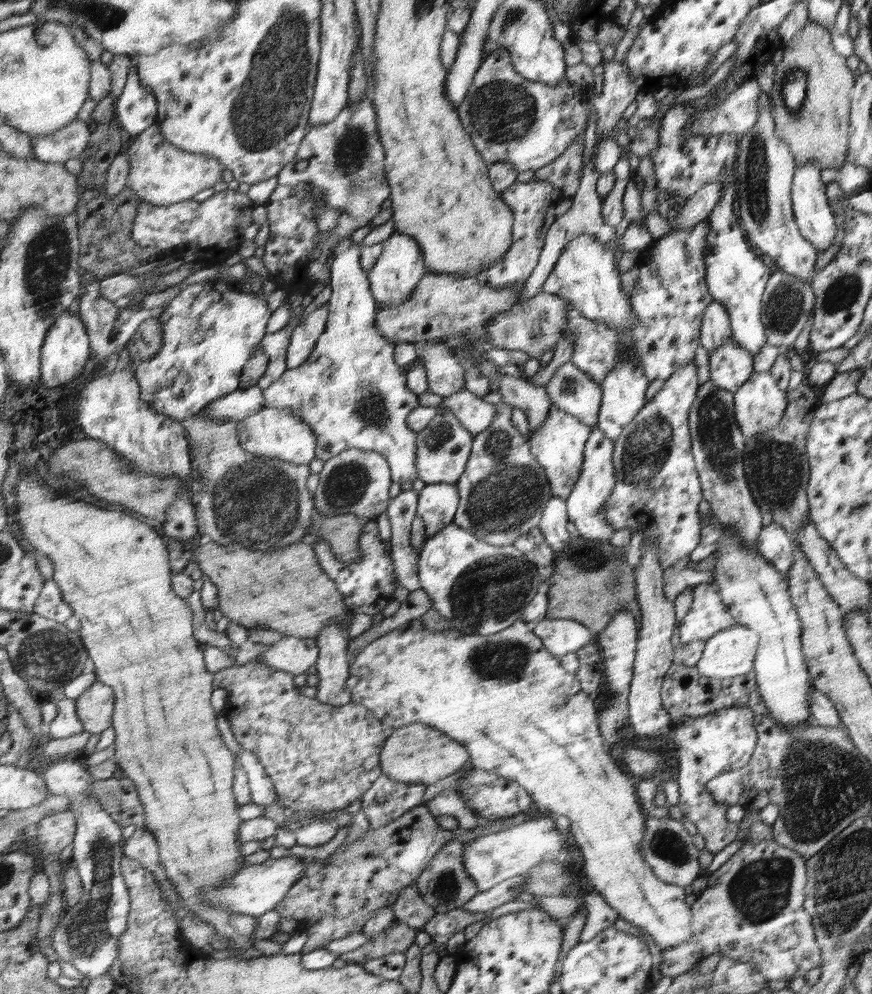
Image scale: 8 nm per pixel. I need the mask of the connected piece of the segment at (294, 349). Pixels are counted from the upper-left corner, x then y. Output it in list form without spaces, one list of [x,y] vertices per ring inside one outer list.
[[[324,303],[310,313],[300,325],[295,326],[287,348],[286,368],[298,368],[309,358],[317,344],[317,340],[325,332],[329,320],[329,306]]]

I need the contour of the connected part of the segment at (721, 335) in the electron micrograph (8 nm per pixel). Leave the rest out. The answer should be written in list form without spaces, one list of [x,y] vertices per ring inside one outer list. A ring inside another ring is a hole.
[[[713,301],[705,311],[701,324],[700,343],[708,352],[718,350],[731,338],[728,312],[722,304]]]

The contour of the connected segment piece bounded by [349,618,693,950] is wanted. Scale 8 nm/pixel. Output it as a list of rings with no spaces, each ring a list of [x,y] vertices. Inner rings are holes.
[[[418,618],[407,622],[403,627],[395,628],[392,632],[376,637],[374,642],[371,642],[356,654],[354,664],[349,666],[349,675],[358,676],[357,685],[352,688],[351,702],[365,705],[374,712],[384,728],[399,729],[408,727],[412,723],[427,724],[436,727],[449,737],[460,744],[465,745],[469,751],[469,760],[473,763],[473,768],[481,768],[486,772],[493,772],[507,780],[513,780],[526,789],[526,792],[534,799],[534,806],[540,810],[552,811],[554,817],[566,816],[570,819],[569,833],[572,844],[578,846],[582,858],[584,858],[581,874],[586,878],[594,891],[599,893],[606,901],[608,906],[611,906],[619,914],[619,918],[634,924],[634,926],[643,928],[646,936],[650,936],[651,940],[660,946],[661,950],[669,950],[671,946],[682,944],[685,940],[691,938],[691,923],[693,913],[691,906],[686,902],[686,894],[684,887],[677,884],[670,884],[656,876],[653,868],[645,860],[645,856],[641,851],[641,840],[645,838],[647,826],[644,826],[644,816],[642,810],[636,802],[636,794],[634,794],[634,780],[630,778],[630,774],[622,772],[622,768],[618,764],[614,764],[614,758],[602,748],[602,735],[598,732],[599,720],[596,720],[596,706],[594,702],[588,698],[588,694],[584,693],[580,688],[580,681],[575,674],[568,674],[560,668],[560,659],[553,656],[548,649],[545,648],[544,641],[533,629],[536,626],[536,621],[524,622],[522,618],[518,618],[506,628],[499,630],[492,635],[482,636],[478,633],[462,634],[454,628],[443,630],[442,632],[430,632],[423,628],[421,620]]]

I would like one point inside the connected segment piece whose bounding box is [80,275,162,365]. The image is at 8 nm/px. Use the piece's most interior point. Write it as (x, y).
(111, 328)

